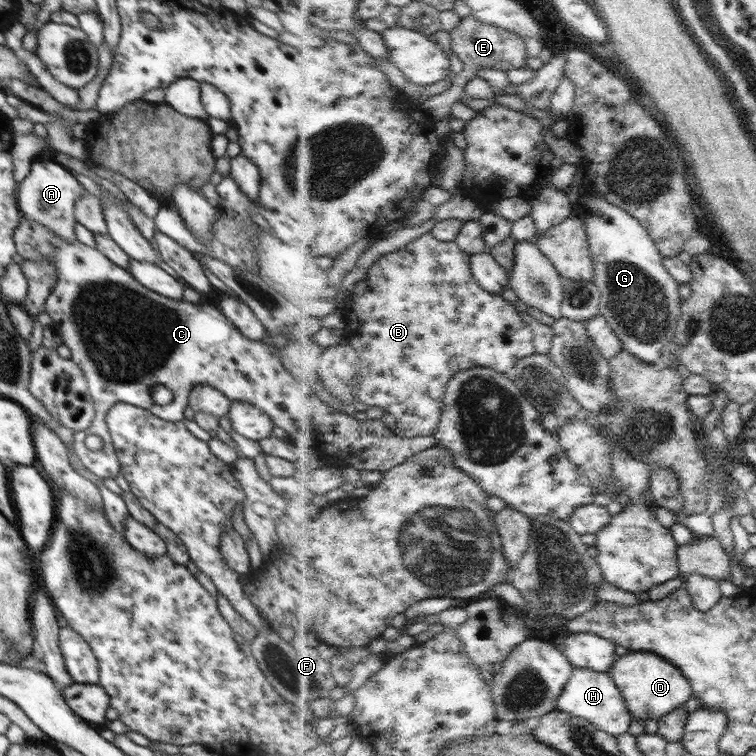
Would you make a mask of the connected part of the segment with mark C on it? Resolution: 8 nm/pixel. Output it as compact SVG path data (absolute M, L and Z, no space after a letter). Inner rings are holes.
M22 216L19 225L14 231L13 239L15 242L16 252L25 260L45 259L50 260L50 262L56 266L56 283L48 296L44 310L46 310L46 312L52 317L52 322L54 322L54 324L58 324L57 333L61 335L63 343L68 345L71 350L70 359L82 367L82 373L84 373L84 376L86 377L89 394L91 395L95 407L95 417L94 421L91 423L91 426L87 430L75 432L73 448L76 455L80 459L80 463L86 467L87 471L96 475L101 480L110 477L113 479L116 478L119 475L121 468L106 423L108 412L116 404L125 403L148 410L151 414L158 416L158 418L162 418L164 421L183 421L185 418L184 410L186 409L186 406L189 405L190 389L192 389L194 385L213 386L214 388L222 391L222 393L231 400L231 403L248 402L249 404L256 406L259 410L262 410L265 414L270 416L272 423L277 429L277 432L286 435L295 446L310 446L316 451L318 460L330 462L334 465L337 465L339 468L344 468L347 466L357 469L361 473L364 473L364 470L378 470L386 474L390 470L404 465L407 461L409 461L409 458L413 457L416 453L421 453L429 450L430 448L435 448L439 444L439 439L436 437L419 437L412 438L411 440L405 440L402 436L400 436L400 433L397 430L392 430L392 428L390 428L386 422L382 422L381 419L368 418L366 422L360 422L358 418L354 418L354 416L346 414L346 412L344 412L344 410L342 410L340 407L339 403L326 396L316 385L313 377L294 376L283 364L283 361L280 358L279 341L270 342L267 340L250 340L250 338L244 336L240 330L238 330L238 327L234 325L232 321L229 321L228 318L222 314L221 310L216 309L214 306L208 306L208 304L206 304L206 306L196 303L190 304L190 302L183 300L182 302L178 302L178 300L163 297L161 294L147 289L145 286L142 286L142 284L140 284L128 270L124 270L124 268L116 266L110 259L108 259L108 257L104 256L102 252L96 248L92 248L91 246L88 246L87 244L84 244L78 240L70 244L70 242L66 242L66 240L62 240L62 238L54 236L54 232L52 232L50 228L46 228L46 226L38 224L38 222L34 222L34 220L28 220L26 216ZM88 435L96 435L100 437L102 441L104 441L102 449L92 451L86 447L84 445L84 438Z

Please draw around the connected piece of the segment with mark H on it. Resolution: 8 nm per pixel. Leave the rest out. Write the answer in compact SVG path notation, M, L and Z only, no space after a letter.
M575 667L570 682L566 684L566 691L558 702L558 708L571 715L588 718L602 730L619 737L632 728L635 718L611 673L598 672L591 668Z

